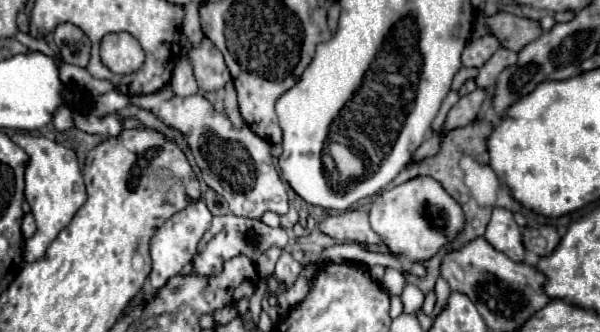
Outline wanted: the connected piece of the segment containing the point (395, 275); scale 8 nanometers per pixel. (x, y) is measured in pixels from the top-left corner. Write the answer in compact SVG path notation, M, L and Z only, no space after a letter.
M386 268L386 272L384 272L384 286L386 286L386 290L390 294L400 294L404 284L406 284L406 280L404 280L402 272L398 272L394 268Z

